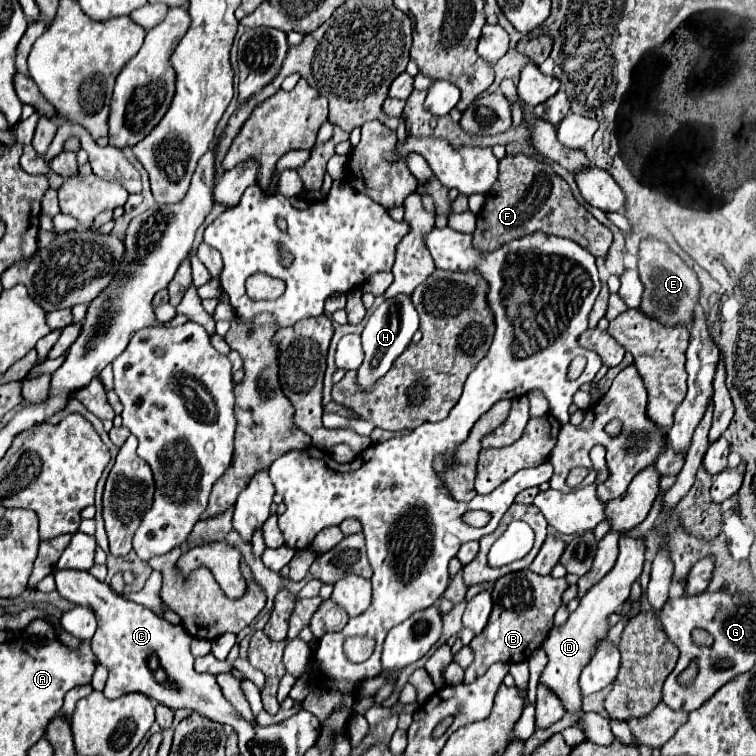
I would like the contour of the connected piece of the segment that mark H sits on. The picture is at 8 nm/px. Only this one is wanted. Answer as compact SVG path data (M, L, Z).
M397 295L379 305L379 309L373 311L369 317L365 329L363 329L363 351L365 359L363 365L357 369L357 385L361 391L371 391L373 385L391 369L393 361L407 349L411 343L411 337L415 335L419 327L419 315L415 307L411 305L411 297Z

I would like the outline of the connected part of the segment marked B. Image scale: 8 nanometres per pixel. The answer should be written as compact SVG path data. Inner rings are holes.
M529 569L503 575L495 581L493 587L493 611L487 627L475 635L471 641L471 649L475 653L475 661L465 669L465 681L471 683L477 677L485 675L485 671L501 661L501 663L521 663L527 661L529 655L539 649L553 627L553 615L561 607L563 591L569 587L565 579L541 577Z

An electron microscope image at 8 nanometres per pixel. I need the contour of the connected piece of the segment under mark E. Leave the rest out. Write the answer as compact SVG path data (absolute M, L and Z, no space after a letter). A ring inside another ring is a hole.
M645 237L641 239L639 247L639 277L645 285L645 293L641 299L641 311L663 325L689 325L697 299L699 299L699 281L697 275L681 261L679 255L675 255L669 245L661 239L655 237Z

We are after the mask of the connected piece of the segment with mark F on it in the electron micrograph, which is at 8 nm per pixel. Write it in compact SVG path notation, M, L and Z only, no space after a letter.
M523 153L505 155L499 161L499 177L487 193L483 209L477 214L472 243L479 251L495 251L503 243L521 239L535 231L571 239L581 247L587 247L595 257L605 257L613 241L611 231L575 201L569 185L551 169L549 163Z

